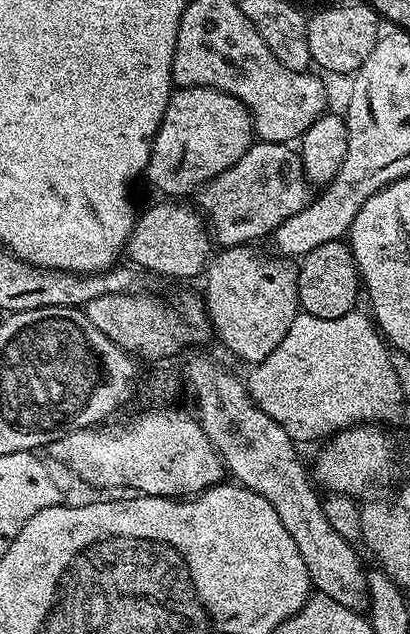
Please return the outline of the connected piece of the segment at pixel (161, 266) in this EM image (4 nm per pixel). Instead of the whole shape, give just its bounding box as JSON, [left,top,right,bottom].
[127,200,215,278]

